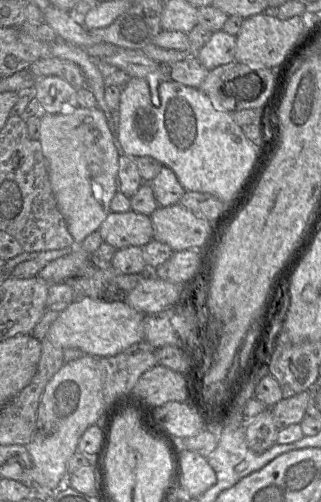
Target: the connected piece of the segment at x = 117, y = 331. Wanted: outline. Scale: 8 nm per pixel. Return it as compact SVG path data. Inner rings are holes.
M85 297L75 300L59 312L44 339L48 339L57 348L77 348L97 358L112 357L144 340L143 317L144 314L130 307L124 300L101 301Z

